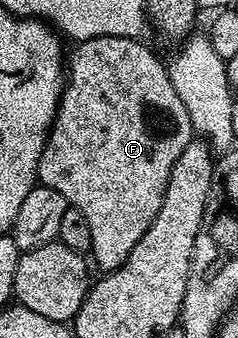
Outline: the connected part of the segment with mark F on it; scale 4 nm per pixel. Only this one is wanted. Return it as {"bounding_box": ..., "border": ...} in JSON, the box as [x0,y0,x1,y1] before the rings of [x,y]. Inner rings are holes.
{"bounding_box":[38,35,194,273],"border":[[[107,35],[82,39],[73,46],[76,48],[66,59],[64,92],[38,161],[39,182],[58,189],[68,204],[86,216],[92,238],[90,259],[104,273],[118,269],[122,261],[130,257],[130,249],[138,245],[142,233],[146,233],[154,217],[158,217],[170,181],[170,169],[174,169],[174,161],[182,157],[182,149],[194,138],[189,107],[182,105],[182,97],[168,75],[165,60],[160,60],[140,42],[139,38]]]}

